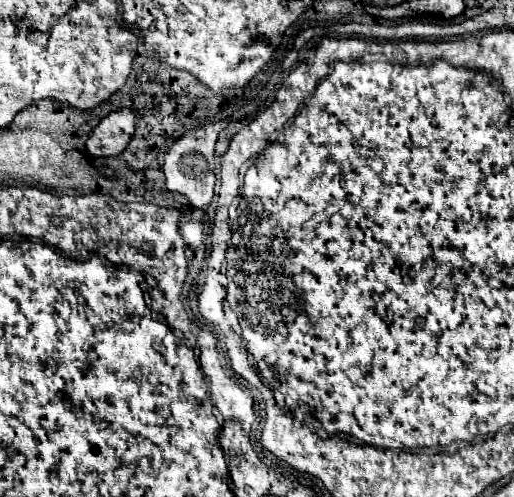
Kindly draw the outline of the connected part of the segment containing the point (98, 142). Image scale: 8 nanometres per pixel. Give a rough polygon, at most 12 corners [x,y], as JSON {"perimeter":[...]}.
{"perimeter":[[131,109],[107,115],[89,135],[95,157],[119,155],[139,117]]}

